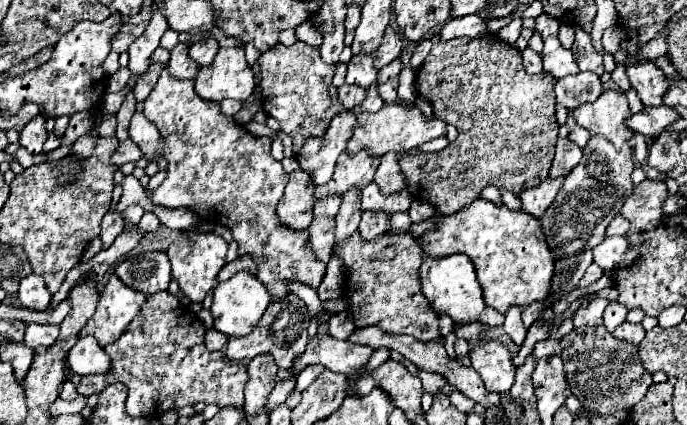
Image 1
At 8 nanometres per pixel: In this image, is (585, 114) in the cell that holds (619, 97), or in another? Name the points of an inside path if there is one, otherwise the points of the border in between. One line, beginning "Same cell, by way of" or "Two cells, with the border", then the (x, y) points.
Same cell, by way of (591, 119)

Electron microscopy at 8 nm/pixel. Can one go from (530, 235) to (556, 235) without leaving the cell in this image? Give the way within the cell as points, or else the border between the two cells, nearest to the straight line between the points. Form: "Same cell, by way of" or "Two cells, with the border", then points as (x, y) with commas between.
Two cells, with the border (522, 309), (525, 309), (533, 302), (544, 300), (548, 296), (550, 283), (554, 276), (553, 253), (549, 250), (540, 219)

